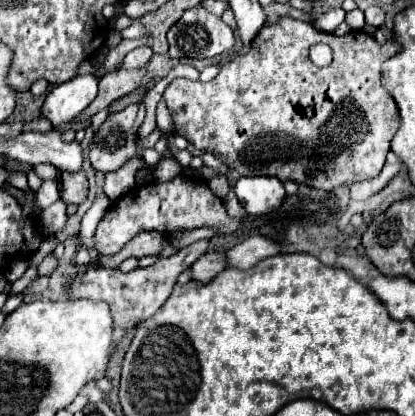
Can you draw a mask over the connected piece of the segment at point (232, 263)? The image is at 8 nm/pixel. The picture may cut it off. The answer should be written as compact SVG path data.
M251 236L227 252L227 268L249 270L263 258L279 254L279 246L263 236Z

